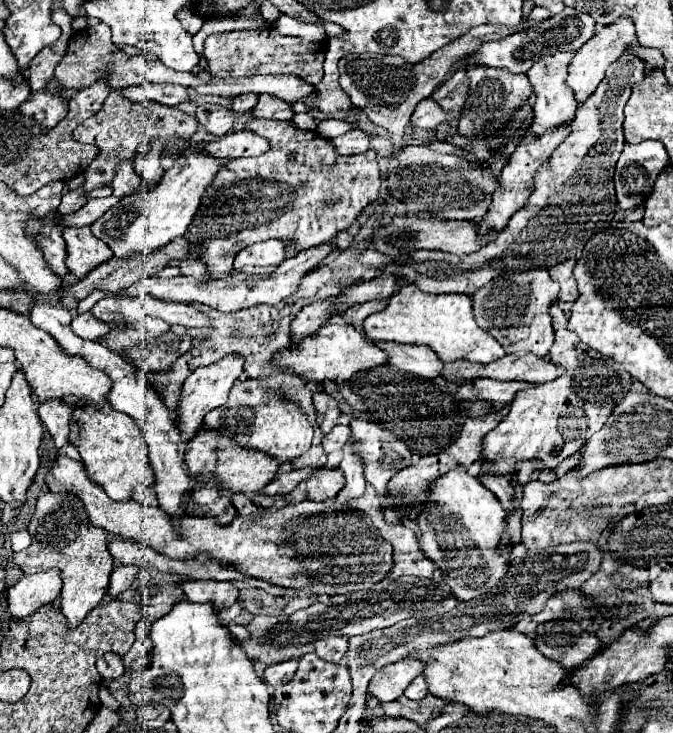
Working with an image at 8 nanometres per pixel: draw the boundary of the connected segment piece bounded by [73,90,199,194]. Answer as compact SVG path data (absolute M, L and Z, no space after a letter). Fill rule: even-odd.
M111 90L109 98L103 104L103 110L99 110L97 114L93 114L91 118L87 118L83 124L79 124L73 130L73 140L83 142L83 144L95 144L101 154L91 162L91 166L87 168L85 176L85 194L89 194L89 190L93 188L101 188L105 184L111 184L113 176L115 176L115 168L119 164L119 160L125 158L135 158L135 154L139 150L145 150L149 144L171 144L177 146L181 140L189 140L195 130L197 130L197 120L185 112L181 112L179 108L169 108L169 106L161 106L161 104L135 104L125 100L119 90Z

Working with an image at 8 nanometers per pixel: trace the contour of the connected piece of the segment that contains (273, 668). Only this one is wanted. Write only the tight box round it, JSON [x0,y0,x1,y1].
[263,660,297,686]

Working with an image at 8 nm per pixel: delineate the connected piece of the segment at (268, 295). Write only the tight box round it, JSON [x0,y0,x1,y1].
[137,242,333,312]

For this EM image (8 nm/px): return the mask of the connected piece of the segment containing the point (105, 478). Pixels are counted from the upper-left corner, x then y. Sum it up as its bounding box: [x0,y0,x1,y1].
[69,404,153,502]

